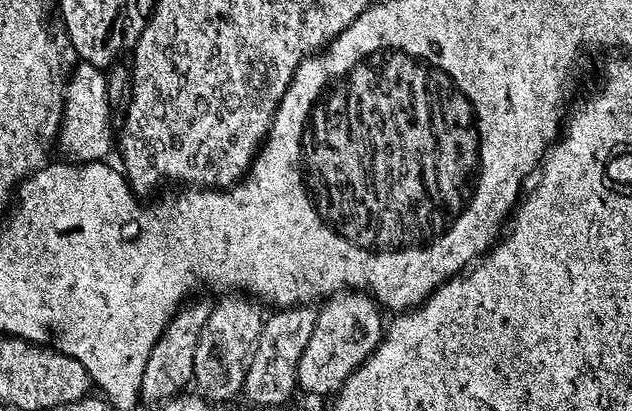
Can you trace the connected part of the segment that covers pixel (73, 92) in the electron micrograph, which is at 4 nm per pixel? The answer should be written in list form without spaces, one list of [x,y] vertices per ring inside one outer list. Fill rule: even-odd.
[[[78,62],[76,69],[70,79],[66,82],[64,94],[64,107],[63,107],[63,123],[60,125],[60,132],[58,142],[61,143],[62,149],[70,156],[68,157],[72,162],[83,164],[91,161],[106,160],[113,147],[113,131],[111,135],[111,127],[109,125],[109,117],[111,111],[111,100],[108,95],[106,74],[87,62]]]

